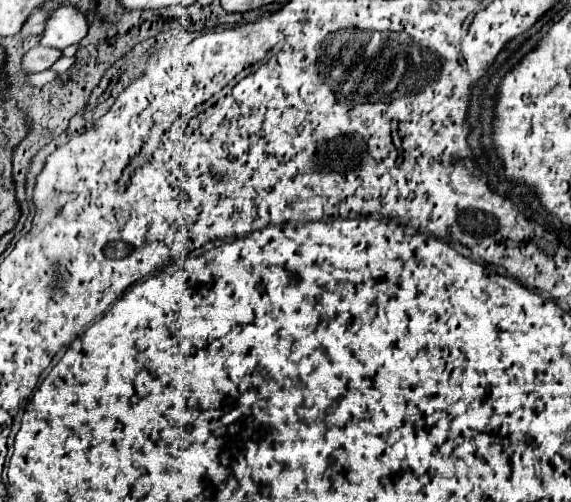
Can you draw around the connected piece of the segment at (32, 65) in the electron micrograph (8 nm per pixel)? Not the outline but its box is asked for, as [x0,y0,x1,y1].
[22,46,62,74]

